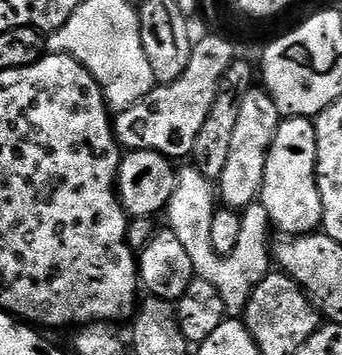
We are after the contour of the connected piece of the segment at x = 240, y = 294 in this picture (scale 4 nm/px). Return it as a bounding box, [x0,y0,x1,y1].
[164,166,272,318]

